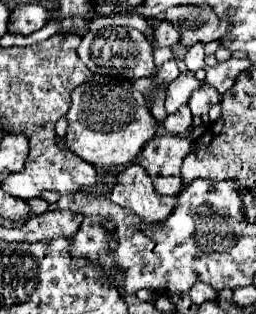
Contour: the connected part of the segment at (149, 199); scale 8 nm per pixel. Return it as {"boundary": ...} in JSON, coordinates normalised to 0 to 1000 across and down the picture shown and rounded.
{"boundary":[[[504,522],[457,554],[457,586],[441,592],[426,631],[527,675],[574,713],[645,701],[691,643],[684,624],[629,624],[598,599],[590,561],[543,522]]]}

